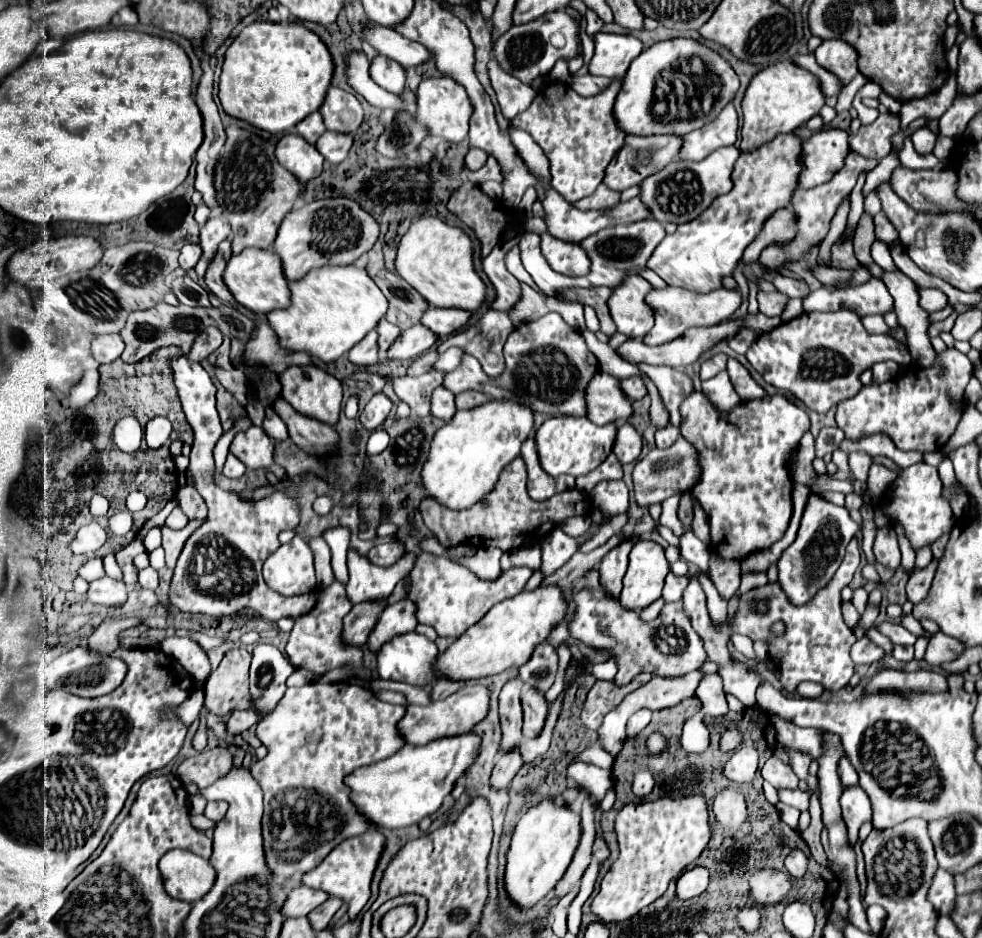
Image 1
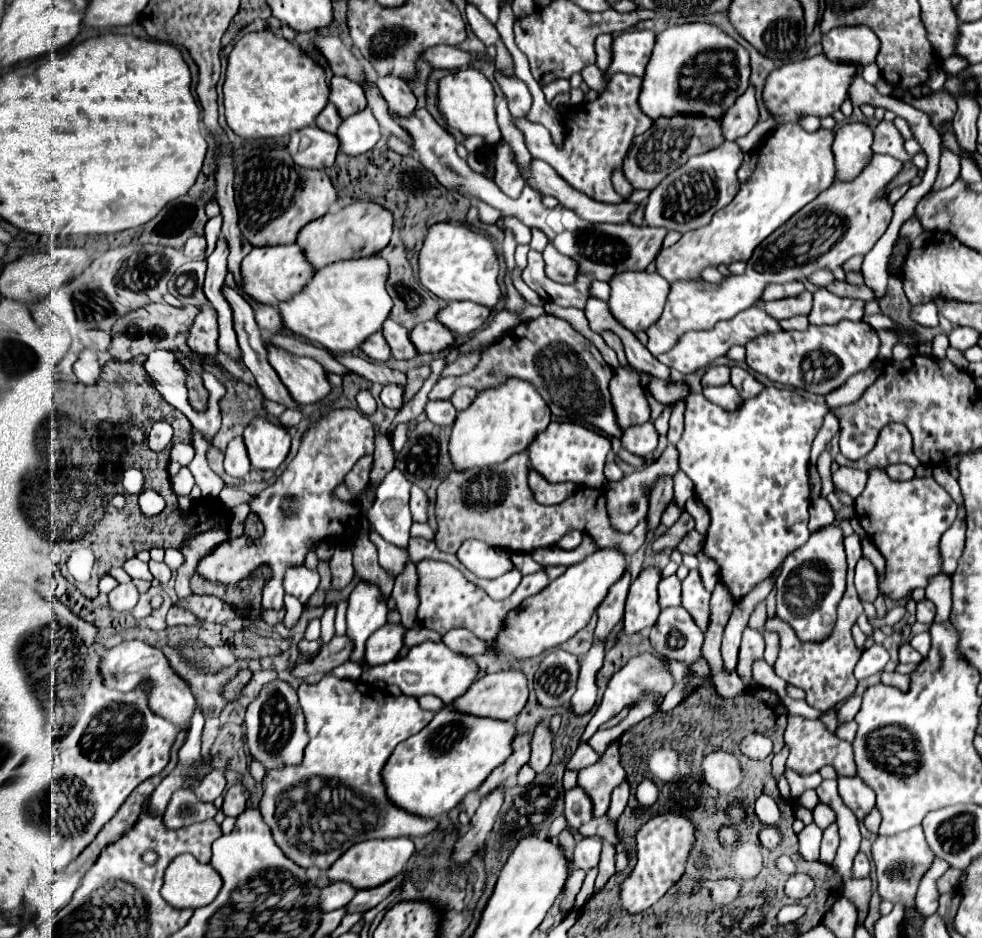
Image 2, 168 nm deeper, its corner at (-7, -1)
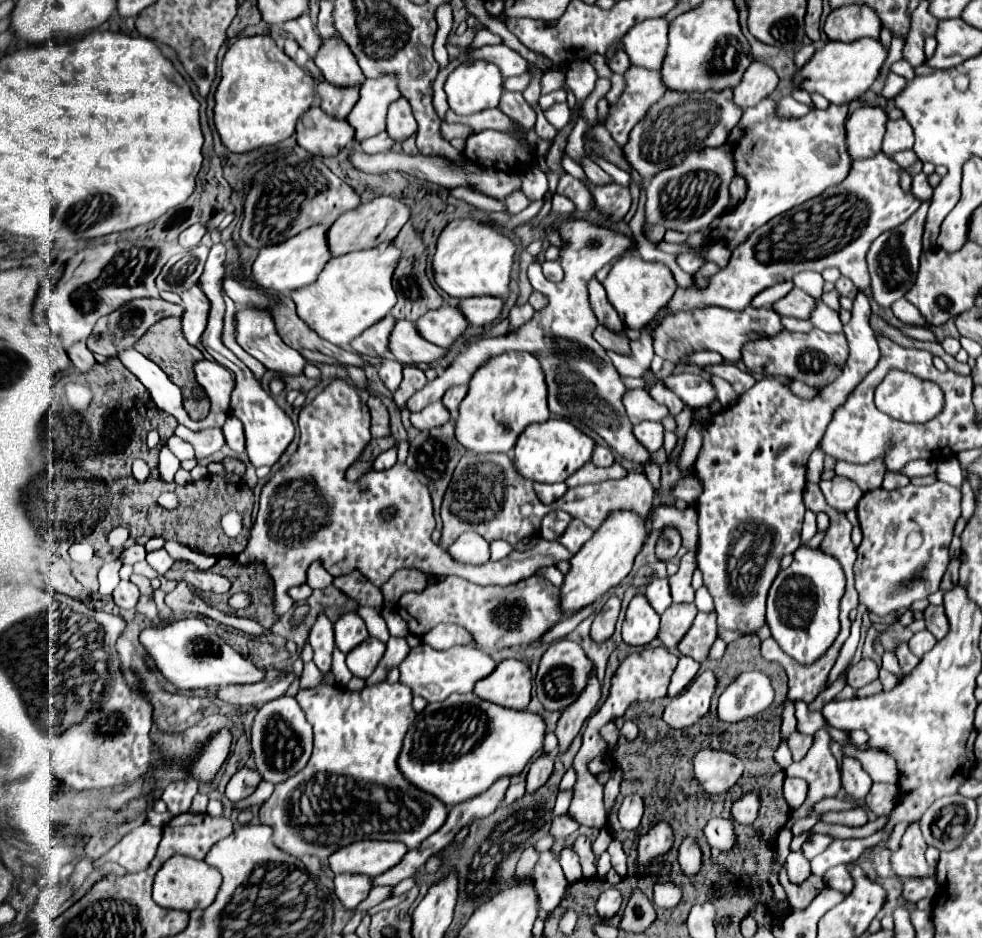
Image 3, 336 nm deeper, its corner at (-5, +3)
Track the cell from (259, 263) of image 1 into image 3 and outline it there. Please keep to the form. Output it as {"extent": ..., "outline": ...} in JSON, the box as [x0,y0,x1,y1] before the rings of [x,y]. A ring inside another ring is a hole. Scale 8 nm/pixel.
{"extent":[253,224,333,294],"outline":[[[317,224],[281,244],[261,248],[257,260],[253,262],[253,276],[257,284],[269,290],[277,290],[281,294],[289,294],[291,290],[313,284],[319,272],[325,268],[327,260],[333,258],[331,250],[327,248],[327,228],[329,224]]]}

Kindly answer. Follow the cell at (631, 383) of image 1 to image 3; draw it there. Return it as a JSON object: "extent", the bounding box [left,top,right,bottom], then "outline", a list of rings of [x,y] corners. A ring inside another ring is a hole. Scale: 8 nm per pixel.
{"extent":[663,372,715,408],"outline":[[[681,372],[681,374],[671,374],[663,380],[663,384],[673,390],[683,404],[689,408],[703,408],[715,400],[715,388],[711,380],[705,380],[703,376]]]}

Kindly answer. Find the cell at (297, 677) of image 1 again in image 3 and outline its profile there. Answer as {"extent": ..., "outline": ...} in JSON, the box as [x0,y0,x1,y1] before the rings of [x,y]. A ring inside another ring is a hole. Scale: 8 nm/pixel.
{"extent":[347,638,385,680],"outline":[[[367,638],[363,644],[359,644],[357,648],[353,648],[353,652],[347,654],[347,668],[351,670],[353,676],[367,680],[377,668],[383,654],[385,654],[385,644],[375,638]]]}

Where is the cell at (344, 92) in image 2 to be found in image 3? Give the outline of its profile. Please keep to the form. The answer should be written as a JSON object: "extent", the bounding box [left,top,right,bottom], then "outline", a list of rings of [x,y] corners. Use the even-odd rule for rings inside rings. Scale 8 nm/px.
{"extent":[313,36,365,86],"outline":[[[339,36],[325,38],[323,48],[319,48],[313,60],[323,72],[325,80],[329,80],[335,86],[351,86],[365,80],[353,52]]]}

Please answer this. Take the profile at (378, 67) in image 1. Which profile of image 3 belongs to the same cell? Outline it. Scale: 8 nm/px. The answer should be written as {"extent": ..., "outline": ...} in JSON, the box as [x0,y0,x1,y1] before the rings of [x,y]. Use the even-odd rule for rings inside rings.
{"extent":[387,98,417,142],"outline":[[[405,98],[393,102],[389,106],[389,114],[387,114],[387,134],[395,140],[395,142],[405,142],[409,136],[413,136],[417,132],[417,122],[413,118],[411,106]]]}

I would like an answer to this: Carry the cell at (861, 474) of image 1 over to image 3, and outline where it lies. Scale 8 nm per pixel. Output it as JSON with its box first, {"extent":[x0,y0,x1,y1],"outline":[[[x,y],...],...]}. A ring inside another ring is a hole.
{"extent":[853,480,961,616],"outline":[[[941,480],[931,486],[909,484],[893,492],[879,488],[863,494],[857,504],[857,514],[863,530],[863,542],[857,548],[857,560],[853,566],[859,604],[863,604],[871,614],[887,616],[901,608],[911,608],[915,600],[923,600],[939,590],[939,582],[951,562],[949,544],[953,538],[953,528],[961,516],[961,488],[949,486]]]}

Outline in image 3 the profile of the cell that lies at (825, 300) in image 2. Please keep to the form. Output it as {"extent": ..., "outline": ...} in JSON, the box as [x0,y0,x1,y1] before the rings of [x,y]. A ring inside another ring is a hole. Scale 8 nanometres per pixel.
{"extent":[811,300,841,334],"outline":[[[817,300],[817,306],[811,314],[811,322],[815,324],[815,328],[829,332],[829,334],[841,334],[841,322],[839,322],[839,314],[835,310],[831,310],[829,306],[825,306],[821,300]]]}

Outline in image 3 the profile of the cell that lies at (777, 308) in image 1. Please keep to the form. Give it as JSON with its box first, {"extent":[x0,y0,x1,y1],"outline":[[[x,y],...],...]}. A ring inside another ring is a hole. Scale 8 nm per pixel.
{"extent":[773,288,815,320],"outline":[[[793,288],[785,298],[773,304],[773,310],[781,316],[793,316],[799,320],[807,320],[815,308],[815,298],[805,294],[799,288]]]}

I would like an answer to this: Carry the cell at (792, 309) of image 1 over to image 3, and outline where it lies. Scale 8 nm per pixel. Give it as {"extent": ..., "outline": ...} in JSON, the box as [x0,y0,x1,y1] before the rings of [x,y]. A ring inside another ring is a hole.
{"extent":[783,318,813,332],"outline":[[[783,318],[783,326],[787,330],[793,330],[793,332],[809,332],[809,330],[813,330],[813,324],[809,320],[795,320],[795,318]]]}

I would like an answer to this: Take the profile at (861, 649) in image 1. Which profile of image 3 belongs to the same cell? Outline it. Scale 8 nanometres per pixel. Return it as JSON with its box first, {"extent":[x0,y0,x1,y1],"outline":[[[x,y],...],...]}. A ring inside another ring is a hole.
{"extent":[847,660,879,690],"outline":[[[859,660],[847,672],[847,684],[855,690],[863,688],[865,684],[873,682],[879,676],[879,666],[873,660]]]}

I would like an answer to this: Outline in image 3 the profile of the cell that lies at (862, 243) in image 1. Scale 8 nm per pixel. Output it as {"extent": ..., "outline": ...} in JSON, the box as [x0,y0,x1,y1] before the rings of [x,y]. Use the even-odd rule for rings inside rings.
{"extent":[835,278,859,300],"outline":[[[839,278],[837,284],[835,284],[835,290],[837,290],[841,296],[847,296],[847,298],[851,298],[851,300],[853,300],[853,298],[857,296],[857,292],[859,292],[849,278]]]}

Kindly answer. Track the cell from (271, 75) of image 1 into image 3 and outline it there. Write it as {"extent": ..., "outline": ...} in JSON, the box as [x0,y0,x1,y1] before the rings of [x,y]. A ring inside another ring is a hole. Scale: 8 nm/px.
{"extent":[215,36,315,154],"outline":[[[269,36],[239,38],[227,50],[221,64],[221,82],[215,90],[215,128],[223,146],[235,154],[245,154],[263,146],[275,146],[295,132],[299,116],[307,112],[315,100],[313,78],[303,68],[299,68]]]}

